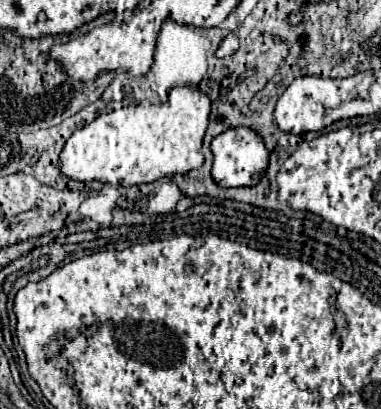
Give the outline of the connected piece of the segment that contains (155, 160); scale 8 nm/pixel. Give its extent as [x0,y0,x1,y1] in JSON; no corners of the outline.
[60,86,212,188]

